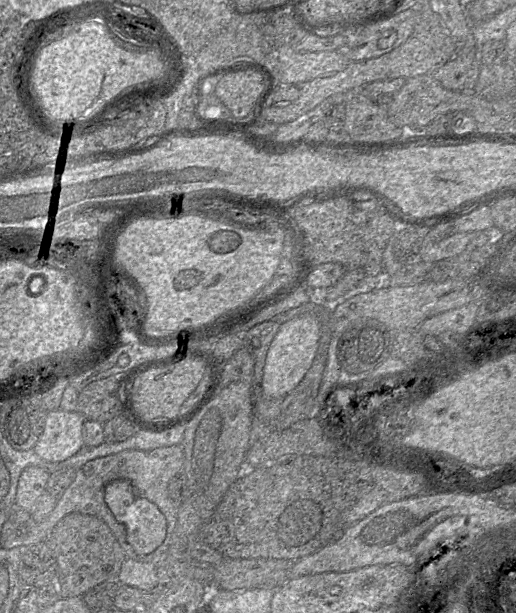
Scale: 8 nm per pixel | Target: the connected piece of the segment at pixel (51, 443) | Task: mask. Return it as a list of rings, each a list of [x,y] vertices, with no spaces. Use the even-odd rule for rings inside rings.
[[[49,411],[34,452],[49,463],[60,463],[72,457],[84,445],[85,421],[86,418],[79,411]]]

